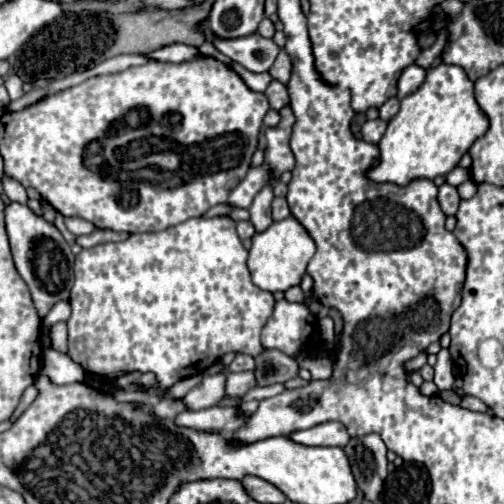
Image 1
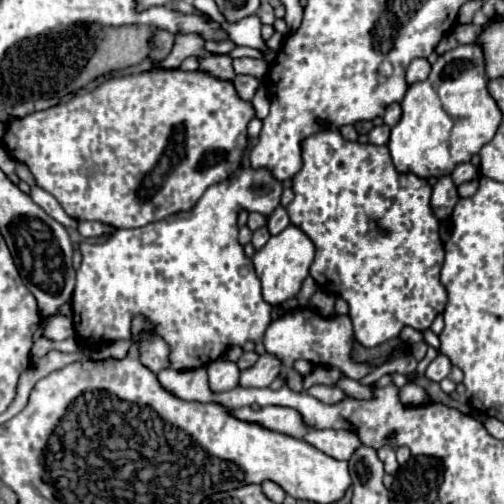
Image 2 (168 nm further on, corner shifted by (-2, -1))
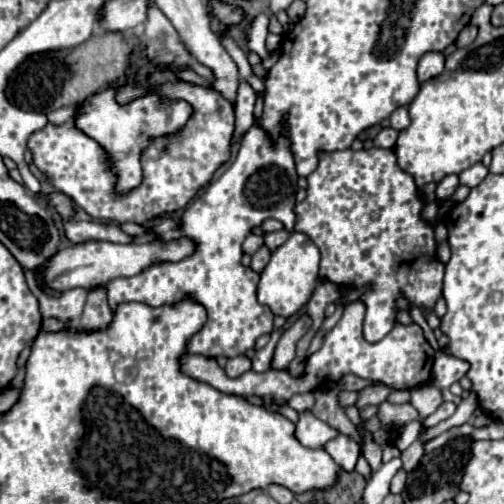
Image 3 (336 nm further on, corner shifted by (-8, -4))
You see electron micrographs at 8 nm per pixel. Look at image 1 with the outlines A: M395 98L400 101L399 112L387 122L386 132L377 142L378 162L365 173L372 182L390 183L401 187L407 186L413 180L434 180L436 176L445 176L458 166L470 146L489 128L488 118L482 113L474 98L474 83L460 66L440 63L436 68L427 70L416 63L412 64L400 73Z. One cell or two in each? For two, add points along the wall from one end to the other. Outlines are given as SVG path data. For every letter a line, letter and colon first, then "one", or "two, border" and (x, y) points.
A: two, border (428, 70), (420, 85), (400, 101)

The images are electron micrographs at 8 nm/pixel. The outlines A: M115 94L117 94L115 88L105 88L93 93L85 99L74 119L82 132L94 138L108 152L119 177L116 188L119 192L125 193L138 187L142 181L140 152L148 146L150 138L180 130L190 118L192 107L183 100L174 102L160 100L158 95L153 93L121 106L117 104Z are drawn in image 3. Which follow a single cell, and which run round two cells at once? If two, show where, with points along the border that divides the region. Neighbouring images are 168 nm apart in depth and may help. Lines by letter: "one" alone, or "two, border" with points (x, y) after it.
A: one

